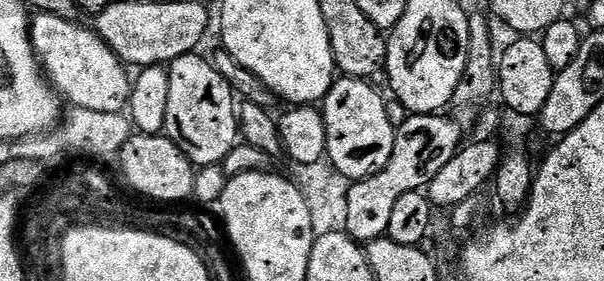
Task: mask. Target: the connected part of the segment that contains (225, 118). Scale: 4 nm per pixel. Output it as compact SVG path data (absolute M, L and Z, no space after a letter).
M197 51L184 54L168 64L168 118L166 135L196 166L221 165L226 156L239 143L238 108L236 93L213 63Z

